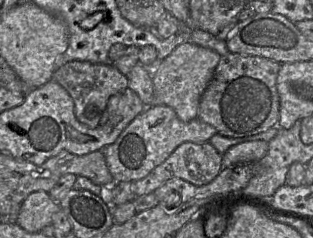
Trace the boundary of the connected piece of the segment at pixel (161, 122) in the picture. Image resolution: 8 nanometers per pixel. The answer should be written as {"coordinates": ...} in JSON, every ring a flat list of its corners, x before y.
{"coordinates":[[149,106,124,129,112,145,103,149,103,153,115,182,134,182,146,177,181,144,209,142,216,134,217,130,213,126,198,118,183,122,169,106]]}

